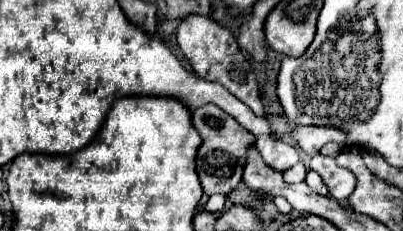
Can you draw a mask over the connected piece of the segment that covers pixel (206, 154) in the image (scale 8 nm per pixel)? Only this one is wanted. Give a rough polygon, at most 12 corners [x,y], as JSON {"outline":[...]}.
{"outline":[[213,103],[191,123],[203,139],[195,159],[205,195],[241,183],[255,137]]}

